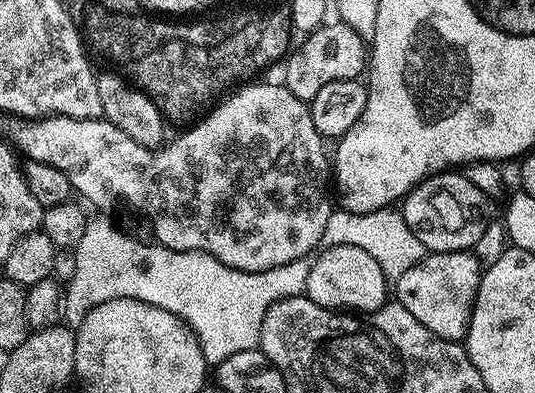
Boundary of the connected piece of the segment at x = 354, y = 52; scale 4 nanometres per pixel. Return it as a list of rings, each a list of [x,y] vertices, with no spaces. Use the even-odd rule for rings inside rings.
[[[340,20],[326,21],[314,32],[306,33],[301,47],[294,49],[284,59],[285,78],[283,84],[299,100],[309,104],[325,84],[331,81],[360,79],[367,70],[367,42],[361,34]]]

